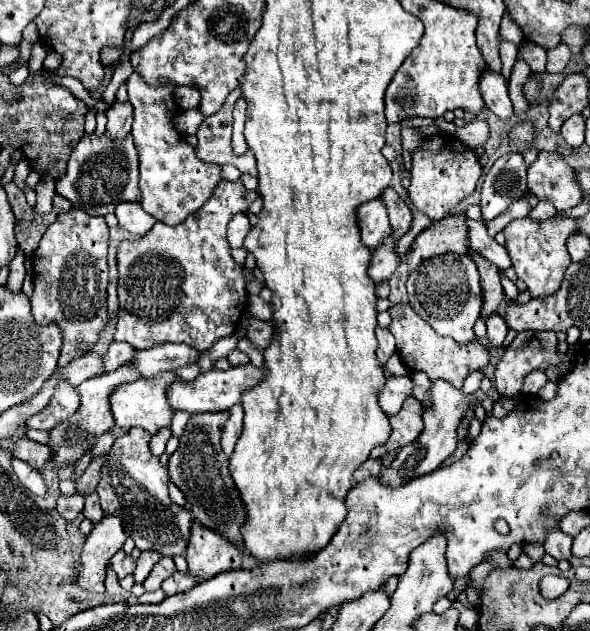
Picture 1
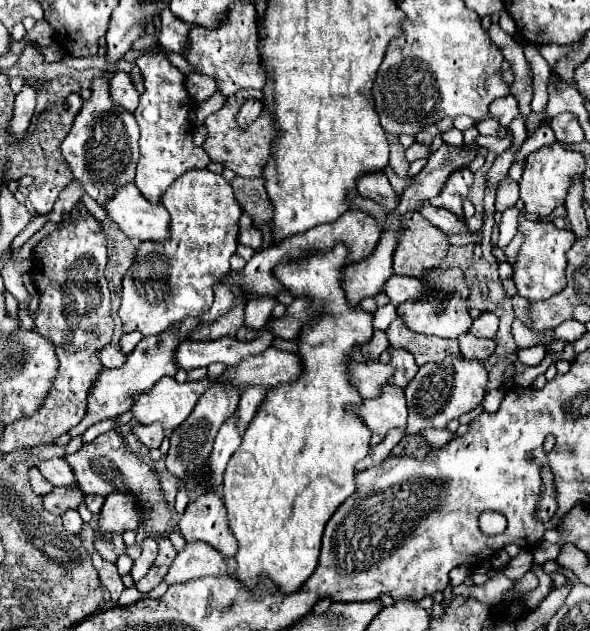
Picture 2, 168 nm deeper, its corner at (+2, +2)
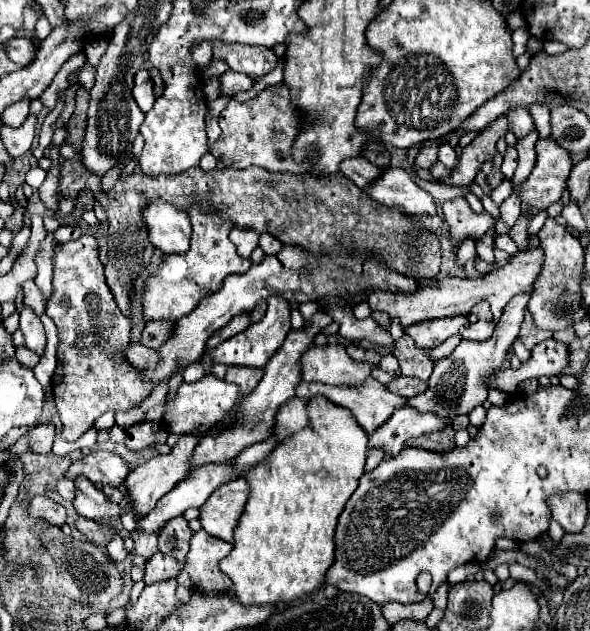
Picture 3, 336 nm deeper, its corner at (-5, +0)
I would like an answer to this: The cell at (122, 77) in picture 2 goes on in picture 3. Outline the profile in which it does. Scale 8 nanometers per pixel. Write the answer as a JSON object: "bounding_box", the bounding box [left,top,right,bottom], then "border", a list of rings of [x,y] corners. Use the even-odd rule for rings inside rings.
{"bounding_box":[134,68,154,112],"border":[[[142,68],[138,74],[136,74],[136,80],[134,80],[134,100],[136,104],[140,106],[142,112],[148,112],[152,106],[154,106],[154,92],[152,92],[154,84],[152,84],[152,78],[150,78],[150,72],[146,68]]]}

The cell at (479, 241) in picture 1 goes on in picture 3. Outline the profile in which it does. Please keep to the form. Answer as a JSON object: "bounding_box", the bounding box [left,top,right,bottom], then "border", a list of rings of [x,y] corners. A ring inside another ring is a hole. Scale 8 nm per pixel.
{"bounding_box":[362,168,436,214],"border":[[[404,168],[384,170],[380,178],[362,190],[386,208],[404,208],[408,214],[436,214],[432,196],[416,186]]]}

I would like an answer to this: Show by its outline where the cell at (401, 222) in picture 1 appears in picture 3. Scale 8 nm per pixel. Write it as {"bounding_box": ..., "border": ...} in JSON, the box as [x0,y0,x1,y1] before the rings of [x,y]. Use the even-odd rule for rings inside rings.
{"bounding_box":[340,156,382,188],"border":[[[354,156],[354,158],[346,158],[340,162],[340,172],[350,178],[358,188],[364,188],[368,182],[376,180],[382,170],[374,164],[370,164],[366,158],[362,156]]]}

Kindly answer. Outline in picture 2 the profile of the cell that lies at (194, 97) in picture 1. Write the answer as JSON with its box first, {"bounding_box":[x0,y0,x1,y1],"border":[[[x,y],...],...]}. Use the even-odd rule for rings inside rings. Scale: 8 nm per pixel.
{"bounding_box":[185,74,215,102],"border":[[[189,74],[185,78],[185,88],[193,100],[205,102],[215,94],[215,80],[211,80],[205,74]]]}

